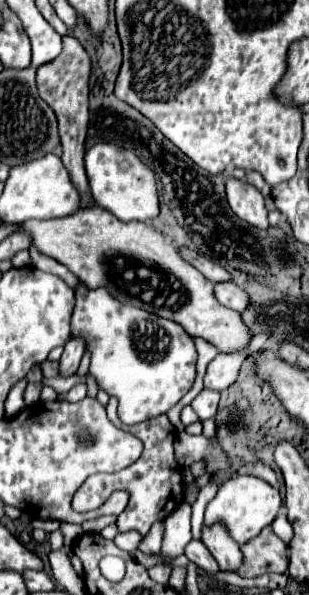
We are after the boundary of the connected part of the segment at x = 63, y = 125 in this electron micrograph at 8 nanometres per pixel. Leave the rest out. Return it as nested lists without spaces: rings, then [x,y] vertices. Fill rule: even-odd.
[[[72,35],[62,37],[62,53],[40,65],[36,71],[36,83],[38,83],[38,93],[40,97],[52,105],[56,117],[58,117],[58,127],[60,127],[60,139],[62,139],[62,161],[66,169],[72,175],[74,185],[82,193],[82,207],[90,207],[94,201],[90,197],[88,189],[88,179],[84,171],[84,141],[86,141],[86,129],[88,129],[88,75],[90,75],[90,57],[84,51],[84,47],[74,39]]]

